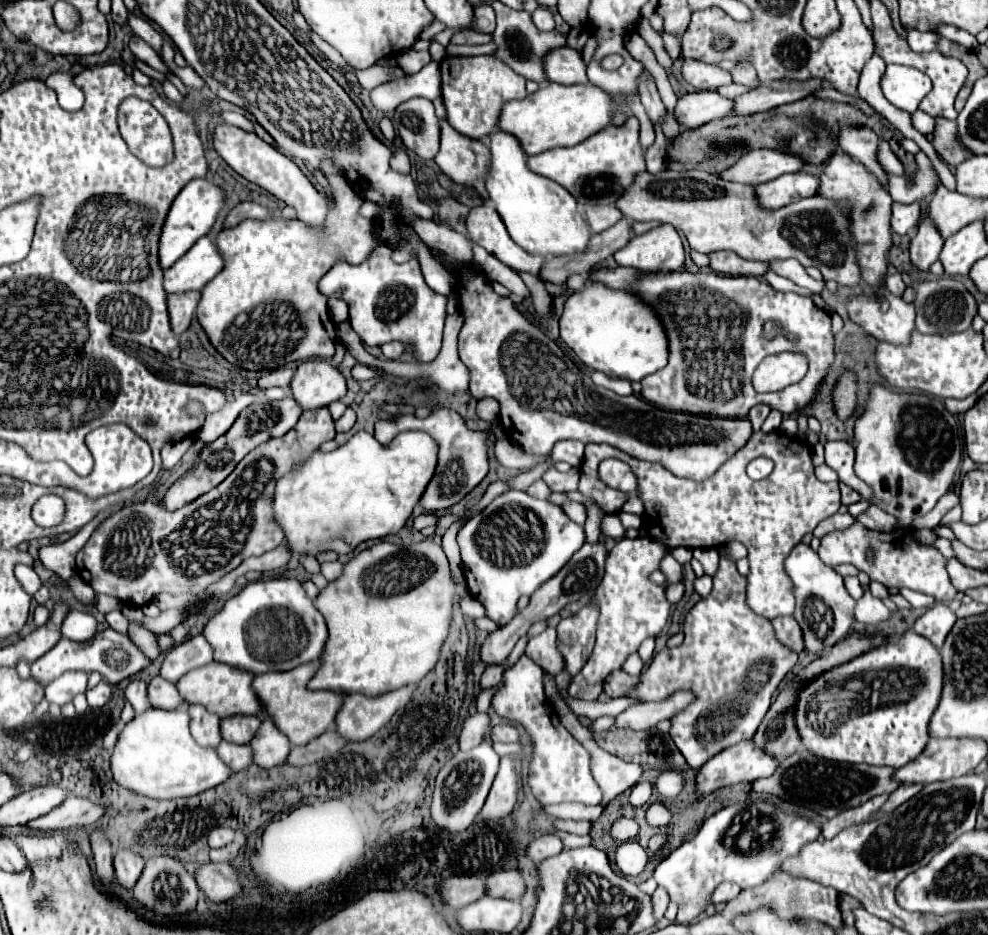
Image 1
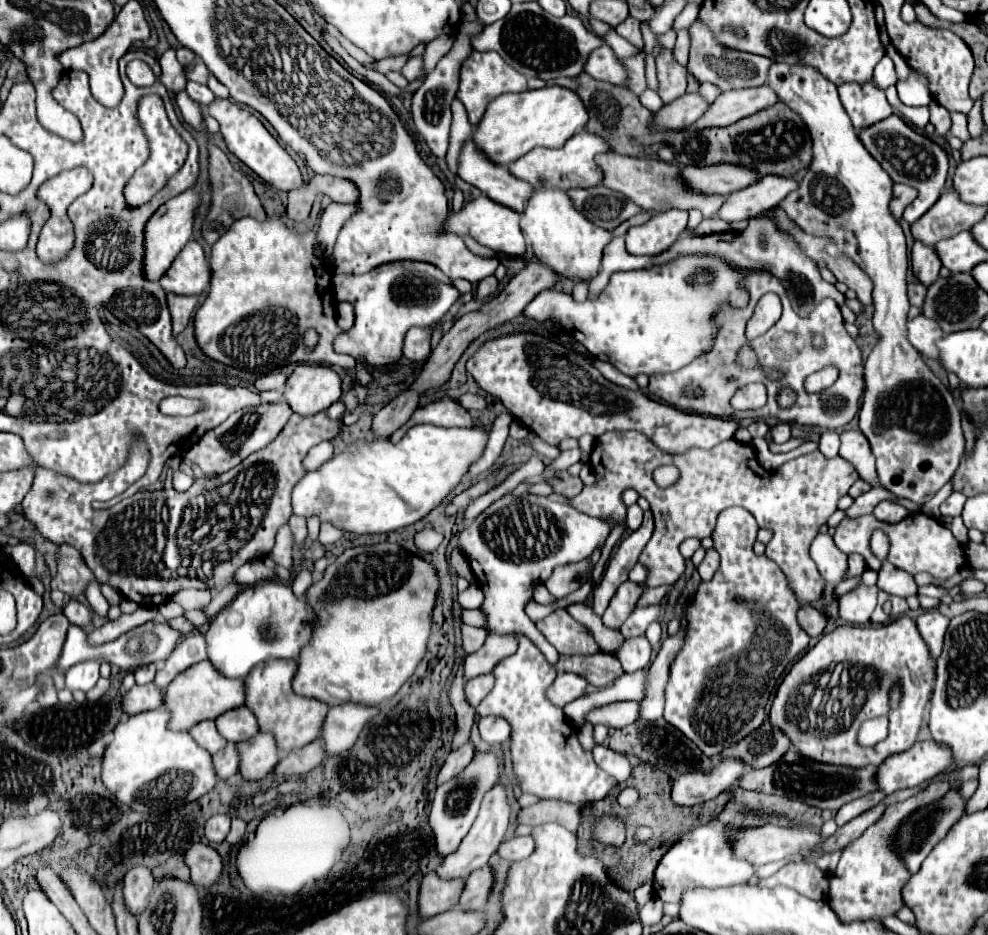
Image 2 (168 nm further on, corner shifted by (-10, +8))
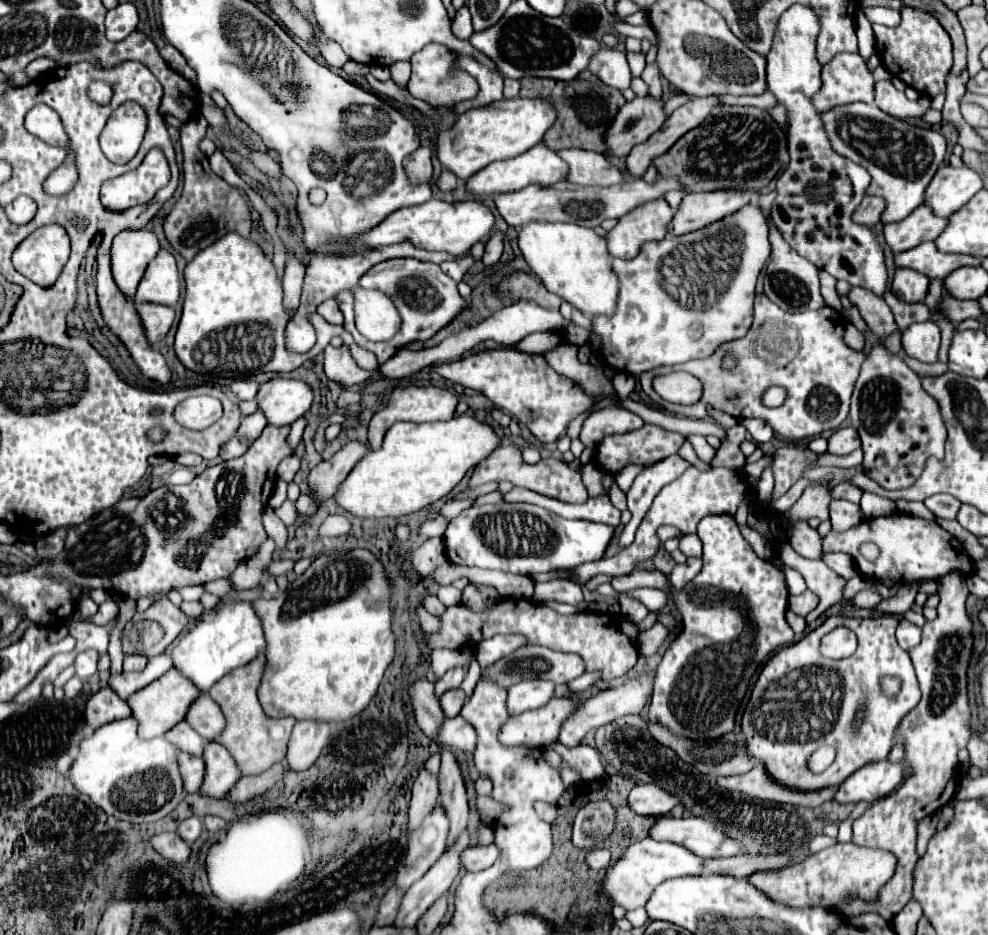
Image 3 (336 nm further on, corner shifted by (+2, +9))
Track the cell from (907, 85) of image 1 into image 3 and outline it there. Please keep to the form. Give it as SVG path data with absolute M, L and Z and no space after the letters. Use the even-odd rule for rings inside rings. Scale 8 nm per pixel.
M880 81L874 85L876 87L876 105L892 115L892 117L922 117L926 107L928 107L928 99L920 97L918 101L908 101L906 95L902 91L898 91L890 81Z

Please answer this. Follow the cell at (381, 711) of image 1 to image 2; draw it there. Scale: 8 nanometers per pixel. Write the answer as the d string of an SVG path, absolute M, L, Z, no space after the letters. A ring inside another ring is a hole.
M360 704L332 706L320 730L324 752L334 756L334 754L342 754L348 748L352 748L360 730L366 726L366 722L372 716L376 716L376 712L378 708L368 708Z

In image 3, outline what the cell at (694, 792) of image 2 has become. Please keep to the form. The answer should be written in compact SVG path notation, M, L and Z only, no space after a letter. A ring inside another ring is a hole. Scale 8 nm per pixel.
M656 783L636 785L628 795L630 807L640 815L664 815L678 807L680 799Z

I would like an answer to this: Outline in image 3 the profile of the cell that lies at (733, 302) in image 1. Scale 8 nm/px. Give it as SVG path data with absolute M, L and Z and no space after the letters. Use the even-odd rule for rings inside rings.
M758 293L754 299L754 321L748 333L742 339L722 343L710 357L688 361L684 365L658 367L640 375L642 391L664 407L668 413L682 417L706 419L708 407L724 411L736 419L758 417L772 425L774 433L782 439L804 439L820 435L824 431L834 431L842 425L850 411L850 395L858 379L860 363L864 361L862 351L852 351L842 341L844 317L832 307L822 307L818 311L804 313L786 313L776 303L772 303L764 293ZM730 351L738 357L738 365L732 371L720 367L722 355ZM688 371L698 377L704 385L704 395L696 405L672 405L656 395L652 389L652 379L656 375ZM770 385L782 385L788 391L788 397L782 407L768 409L762 405L762 393ZM730 393L736 393L738 399L726 401Z

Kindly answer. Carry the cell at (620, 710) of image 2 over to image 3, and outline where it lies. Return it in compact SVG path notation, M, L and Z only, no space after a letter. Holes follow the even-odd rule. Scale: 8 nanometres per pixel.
M570 697L552 699L548 707L536 711L524 711L512 717L500 731L498 739L504 745L528 743L534 747L546 747L548 743L558 741L562 723L572 717L578 709L578 701Z

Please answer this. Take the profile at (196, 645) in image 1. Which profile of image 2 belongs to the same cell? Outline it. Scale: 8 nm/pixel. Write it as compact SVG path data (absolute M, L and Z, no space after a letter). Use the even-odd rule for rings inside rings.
M188 634L178 646L176 650L168 656L168 660L162 662L162 666L156 672L156 680L154 684L164 690L180 672L184 672L186 668L190 668L196 662L206 660L206 644L204 644L204 636L202 634Z

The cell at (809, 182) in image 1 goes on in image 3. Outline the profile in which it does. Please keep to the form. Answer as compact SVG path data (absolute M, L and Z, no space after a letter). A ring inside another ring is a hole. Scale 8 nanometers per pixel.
M738 189L738 191L708 191L708 193L688 193L682 199L682 205L674 213L670 233L672 235L684 235L690 231L698 231L702 227L708 227L710 223L716 223L744 205L752 201L756 195L756 189Z

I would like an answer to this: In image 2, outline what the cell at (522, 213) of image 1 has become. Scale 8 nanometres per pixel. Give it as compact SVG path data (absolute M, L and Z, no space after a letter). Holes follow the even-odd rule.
M542 184L536 186L536 192L526 204L526 210L522 214L522 232L532 242L534 256L540 260L542 266L574 282L590 282L598 274L602 252L612 240L612 234L608 230L598 228L596 224L580 216L580 212L572 206L566 190L544 188Z

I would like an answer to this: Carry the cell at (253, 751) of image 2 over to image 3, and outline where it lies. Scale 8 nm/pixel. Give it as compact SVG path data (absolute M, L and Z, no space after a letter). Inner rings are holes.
M208 741L204 747L204 761L208 767L208 775L204 779L202 791L206 795L216 795L216 797L228 795L242 775L230 751L222 743Z

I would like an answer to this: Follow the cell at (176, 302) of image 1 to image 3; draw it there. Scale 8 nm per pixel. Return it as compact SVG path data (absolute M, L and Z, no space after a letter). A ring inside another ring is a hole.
M138 303L140 319L144 319L144 329L148 341L154 345L166 337L174 323L174 309L158 303Z

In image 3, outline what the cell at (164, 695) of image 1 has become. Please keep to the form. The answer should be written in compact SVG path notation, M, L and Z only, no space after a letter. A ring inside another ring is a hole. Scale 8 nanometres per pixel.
M110 687L100 689L86 703L86 719L92 729L98 729L110 721L124 719L130 715L132 715L132 709L130 709L128 701L118 697Z

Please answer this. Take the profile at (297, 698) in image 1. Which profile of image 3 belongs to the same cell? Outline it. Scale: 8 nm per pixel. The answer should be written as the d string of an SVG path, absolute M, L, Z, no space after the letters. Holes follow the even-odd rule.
M258 655L252 663L246 667L238 667L236 671L224 675L208 693L210 697L220 703L224 717L228 719L228 727L224 729L224 735L220 735L220 743L228 747L232 757L242 769L242 775L258 775L260 771L266 771L272 767L272 763L278 763L286 757L288 741L292 735L292 729L296 725L294 717L268 717L266 711L260 705L260 699L256 695L262 675L266 667L266 657Z

